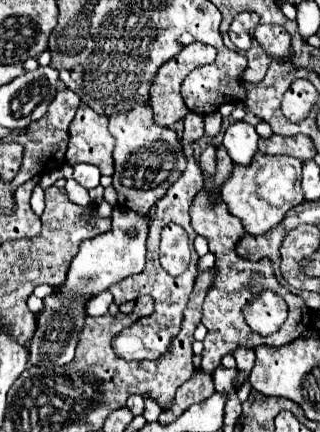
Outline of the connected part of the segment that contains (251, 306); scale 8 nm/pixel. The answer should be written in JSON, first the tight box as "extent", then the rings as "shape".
{"extent":[246,291,286,337],"shape":[[[262,291],[262,295],[246,305],[246,323],[262,337],[272,335],[280,329],[286,319],[286,301],[274,291]]]}

